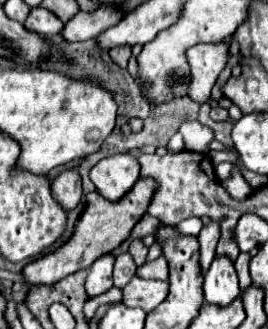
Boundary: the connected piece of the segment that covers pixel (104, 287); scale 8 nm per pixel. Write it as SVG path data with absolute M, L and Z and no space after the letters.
M105 254L91 264L91 268L95 268L95 274L87 276L87 282L85 282L85 292L89 298L105 294L109 288L114 286L113 278L111 278L113 262L115 262L115 258L111 254Z

